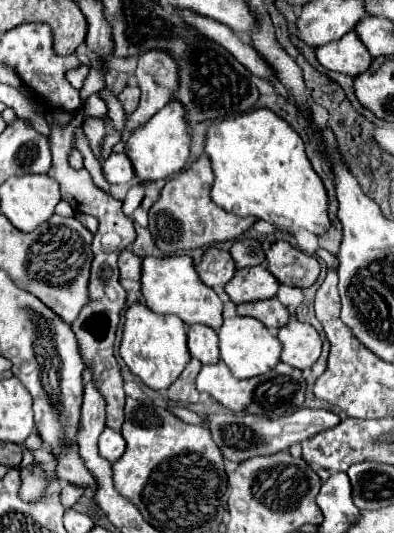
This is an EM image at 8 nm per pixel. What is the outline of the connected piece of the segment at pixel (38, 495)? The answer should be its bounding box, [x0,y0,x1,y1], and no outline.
[20,463,56,503]

